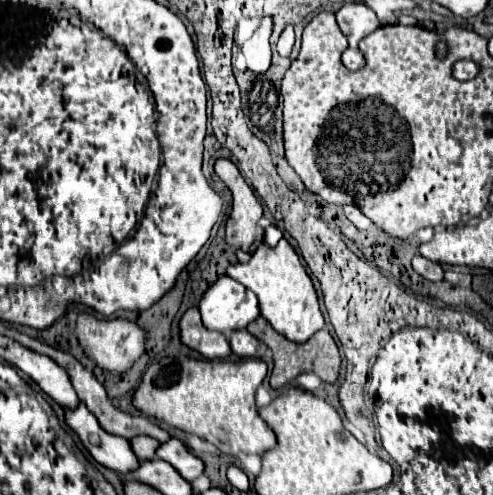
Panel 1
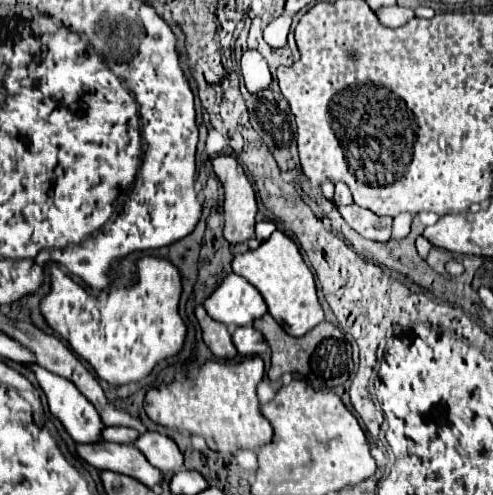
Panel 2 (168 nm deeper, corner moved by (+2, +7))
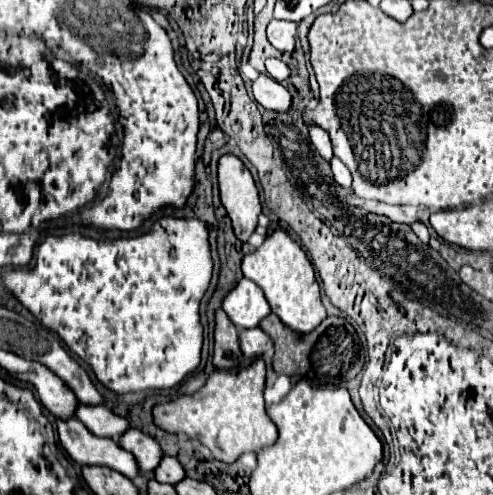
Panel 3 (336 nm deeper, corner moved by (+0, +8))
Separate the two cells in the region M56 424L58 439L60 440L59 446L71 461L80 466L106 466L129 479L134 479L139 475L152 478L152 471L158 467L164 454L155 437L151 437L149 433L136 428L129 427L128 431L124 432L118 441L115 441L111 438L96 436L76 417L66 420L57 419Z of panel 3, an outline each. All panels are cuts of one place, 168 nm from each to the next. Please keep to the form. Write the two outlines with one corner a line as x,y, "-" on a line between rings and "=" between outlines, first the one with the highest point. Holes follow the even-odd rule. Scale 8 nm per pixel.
76,417
70,419
57,419
59,446
62,448
66,456
73,462
80,466
106,466
112,468
116,472
127,476
129,479
134,479
139,476
139,468
137,460
130,452
122,450
122,447
118,446
117,441
111,438
98,437
93,432
90,432
81,420
=
129,427
117,443
119,447
122,447
122,450
130,452
137,460
139,475
152,478
152,471
158,467
164,454
157,439
143,430

